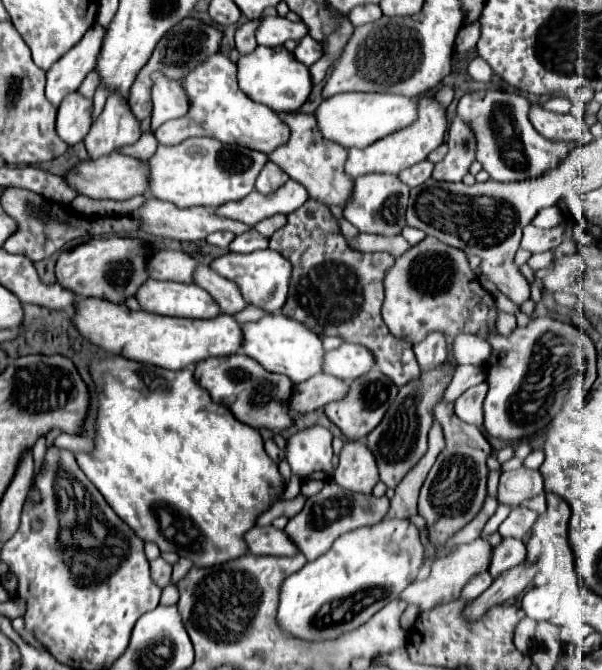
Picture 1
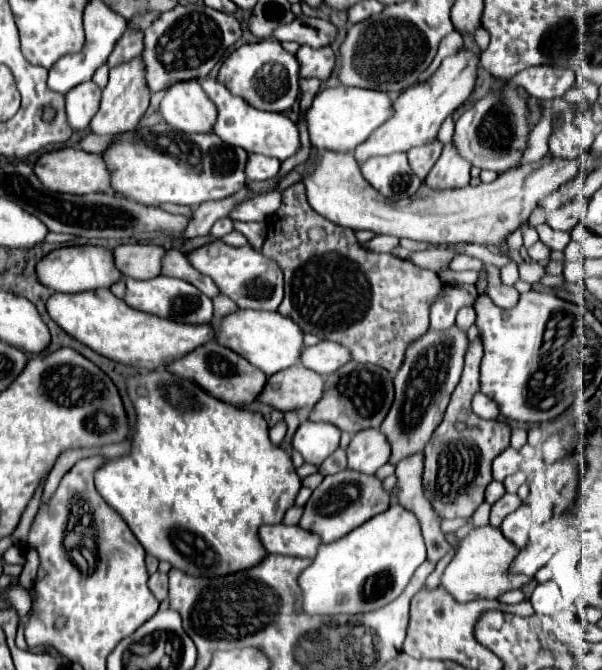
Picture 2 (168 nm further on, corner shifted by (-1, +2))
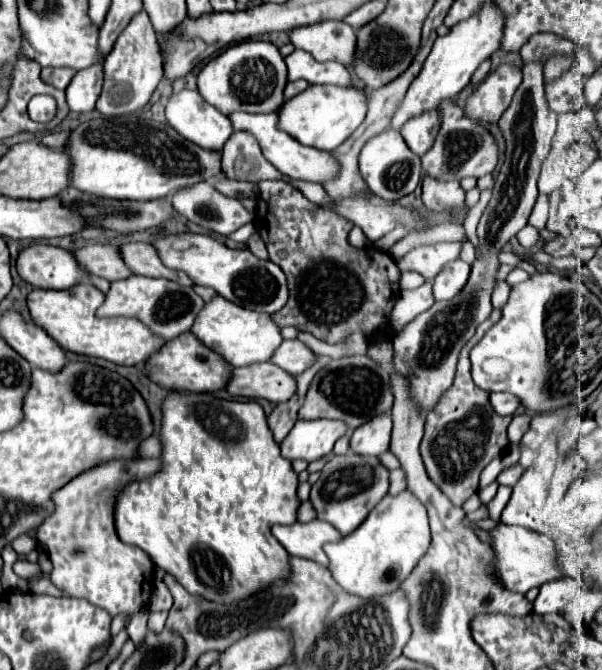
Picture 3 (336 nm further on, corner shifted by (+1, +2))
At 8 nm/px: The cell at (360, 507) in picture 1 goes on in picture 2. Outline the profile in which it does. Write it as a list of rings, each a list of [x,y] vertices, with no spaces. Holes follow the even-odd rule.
[[[342,470],[338,474],[326,476],[324,482],[312,492],[298,526],[312,534],[318,534],[322,544],[330,544],[358,528],[372,516],[386,512],[388,506],[388,494],[382,490],[382,482],[376,476],[362,476],[350,470]]]

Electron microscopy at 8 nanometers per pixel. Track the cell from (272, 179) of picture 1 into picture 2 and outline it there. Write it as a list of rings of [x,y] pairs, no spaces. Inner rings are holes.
[[[250,154],[250,160],[246,164],[246,178],[248,180],[268,180],[276,176],[280,170],[280,162],[276,158]]]

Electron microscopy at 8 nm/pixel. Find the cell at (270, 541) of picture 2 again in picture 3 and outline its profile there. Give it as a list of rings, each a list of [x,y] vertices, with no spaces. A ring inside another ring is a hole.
[[[314,520],[308,524],[296,522],[292,526],[272,526],[272,534],[288,550],[290,556],[308,558],[324,566],[328,566],[328,556],[324,554],[322,546],[326,542],[344,538],[332,524],[322,520]]]

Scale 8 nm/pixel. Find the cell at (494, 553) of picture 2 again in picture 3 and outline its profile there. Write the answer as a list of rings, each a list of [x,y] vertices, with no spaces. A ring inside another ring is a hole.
[[[498,524],[492,530],[492,550],[496,554],[496,568],[498,568],[498,576],[504,584],[504,588],[512,590],[512,592],[520,592],[526,594],[530,588],[540,588],[542,584],[550,582],[550,580],[558,580],[564,578],[562,568],[558,566],[558,550],[552,542],[552,538],[522,528],[522,526],[508,526],[508,524]]]

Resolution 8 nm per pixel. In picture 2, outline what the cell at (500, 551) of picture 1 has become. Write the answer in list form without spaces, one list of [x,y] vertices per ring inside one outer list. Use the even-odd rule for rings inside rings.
[[[522,504],[518,512],[512,512],[506,516],[506,520],[500,526],[506,540],[510,540],[516,548],[524,548],[528,542],[528,530],[530,530],[530,508]]]

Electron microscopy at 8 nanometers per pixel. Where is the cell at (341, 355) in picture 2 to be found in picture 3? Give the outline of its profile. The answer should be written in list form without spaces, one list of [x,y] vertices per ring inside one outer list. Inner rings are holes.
[[[284,340],[280,348],[272,354],[270,362],[292,376],[298,376],[316,362],[316,356],[304,344],[300,344],[300,340]]]

